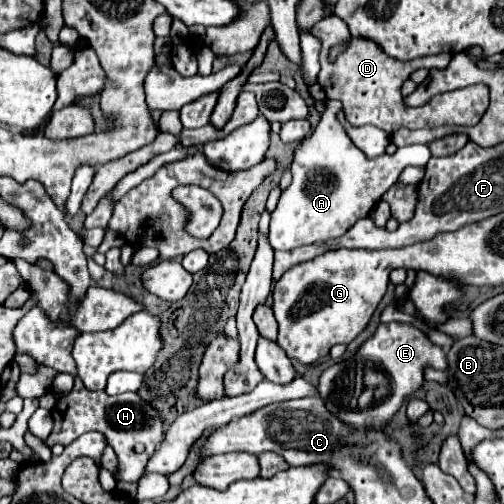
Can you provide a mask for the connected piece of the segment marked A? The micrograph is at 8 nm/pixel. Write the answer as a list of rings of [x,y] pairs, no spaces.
[[[330,101],[330,111],[322,115],[318,127],[306,135],[294,149],[292,183],[282,191],[278,207],[270,219],[270,245],[278,251],[328,241],[344,235],[358,219],[370,215],[380,197],[396,183],[398,175],[408,165],[426,165],[430,155],[428,145],[408,145],[394,155],[366,157],[342,125],[336,121],[336,113],[342,107],[338,101]]]

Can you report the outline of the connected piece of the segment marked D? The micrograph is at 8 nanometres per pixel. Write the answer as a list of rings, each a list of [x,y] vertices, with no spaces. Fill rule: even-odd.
[[[330,15],[322,21],[318,21],[312,27],[314,35],[322,41],[320,51],[320,73],[318,83],[326,87],[328,97],[336,97],[344,105],[346,119],[350,125],[374,125],[388,135],[394,131],[406,127],[406,129],[422,129],[422,127],[440,127],[440,125],[474,125],[482,119],[486,107],[489,105],[489,89],[483,84],[468,86],[464,89],[451,91],[434,96],[426,107],[408,107],[404,105],[404,97],[400,93],[402,83],[416,71],[416,69],[444,69],[448,66],[452,54],[438,53],[438,55],[426,55],[418,57],[414,61],[400,61],[390,55],[386,55],[374,41],[364,37],[350,37],[348,25],[338,17]],[[348,41],[350,47],[336,59],[336,63],[328,63],[330,47]]]

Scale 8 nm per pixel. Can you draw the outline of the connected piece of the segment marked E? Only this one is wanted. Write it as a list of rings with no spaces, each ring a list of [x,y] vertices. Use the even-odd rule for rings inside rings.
[[[398,321],[382,323],[374,337],[362,343],[352,359],[334,363],[322,373],[318,391],[326,401],[326,407],[332,409],[344,423],[350,423],[352,427],[374,425],[380,429],[400,409],[402,401],[422,385],[424,367],[428,365],[444,371],[448,367],[446,353],[412,325]]]

